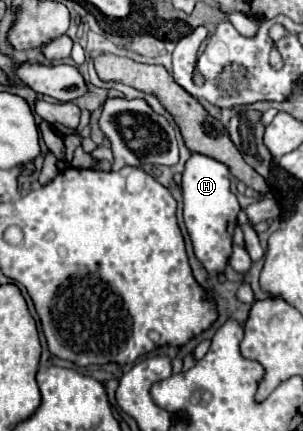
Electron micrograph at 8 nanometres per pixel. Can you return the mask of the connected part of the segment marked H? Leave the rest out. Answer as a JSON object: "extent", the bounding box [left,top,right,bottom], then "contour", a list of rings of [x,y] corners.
{"extent":[182,153,240,275],"contour":[[[194,153],[182,173],[182,195],[184,195],[184,223],[194,247],[196,259],[210,275],[224,273],[232,253],[232,233],[236,227],[236,215],[240,203],[230,191],[230,171],[224,163],[214,161],[206,155]]]}

